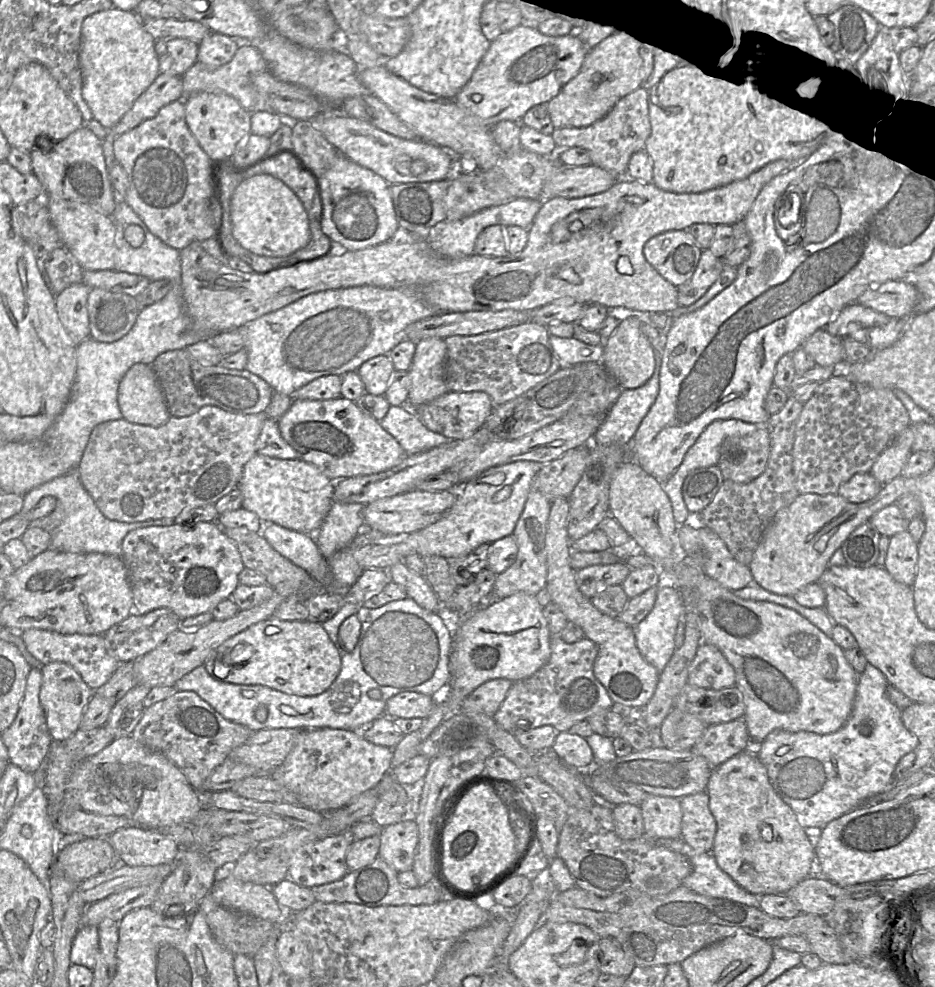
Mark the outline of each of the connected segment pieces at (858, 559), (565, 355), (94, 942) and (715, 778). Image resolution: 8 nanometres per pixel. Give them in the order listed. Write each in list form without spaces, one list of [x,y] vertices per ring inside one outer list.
[[[869,522],[858,526],[841,547],[847,564],[857,568],[875,566],[880,552],[880,537],[881,534]]]
[[[550,335],[549,342],[561,368],[570,367],[583,362],[600,362],[604,353],[603,343],[590,345],[574,337],[561,338]]]
[[[82,924],[71,945],[71,964],[82,965],[93,970],[98,950],[99,937],[97,927]]]
[[[750,745],[747,750],[714,768],[706,792],[709,809],[717,824],[711,853],[717,865],[740,887],[760,897],[766,894],[787,894],[808,876],[819,875],[814,839],[800,826],[793,810],[773,790],[767,769],[755,754],[755,746]]]

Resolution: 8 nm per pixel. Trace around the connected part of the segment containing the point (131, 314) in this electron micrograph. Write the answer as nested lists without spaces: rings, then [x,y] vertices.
[[[91,288],[87,309],[90,337],[111,343],[121,339],[132,329],[141,307],[136,297],[102,288]]]

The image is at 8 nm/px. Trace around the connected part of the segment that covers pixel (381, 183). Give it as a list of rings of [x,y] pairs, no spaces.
[[[340,155],[335,164],[318,178],[322,200],[322,232],[334,245],[357,251],[391,239],[399,228],[390,193],[390,185],[378,174]]]

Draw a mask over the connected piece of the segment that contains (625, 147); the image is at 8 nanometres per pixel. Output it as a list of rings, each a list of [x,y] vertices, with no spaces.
[[[640,87],[620,99],[601,120],[583,128],[558,128],[551,134],[558,150],[579,147],[587,150],[591,164],[611,173],[614,177],[625,177],[631,156],[644,149],[650,134],[647,92]]]

